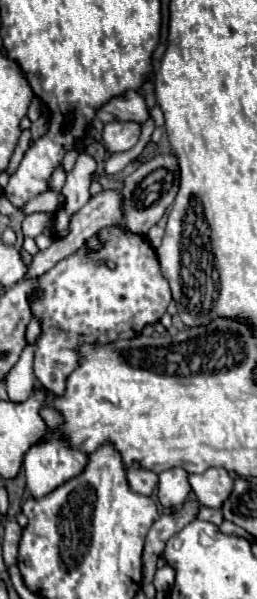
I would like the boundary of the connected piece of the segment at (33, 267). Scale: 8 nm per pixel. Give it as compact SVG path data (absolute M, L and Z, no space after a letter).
M108 189L108 191L102 191L98 195L94 195L70 221L70 233L62 239L54 239L52 245L44 251L38 251L34 257L32 257L32 263L28 265L28 271L24 275L24 279L32 279L32 277L40 277L42 273L46 273L48 269L52 269L60 259L68 257L70 253L74 253L76 249L80 249L90 237L94 237L100 229L108 227L108 225L116 225L124 219L124 213L122 213L122 195L120 191L116 189Z

